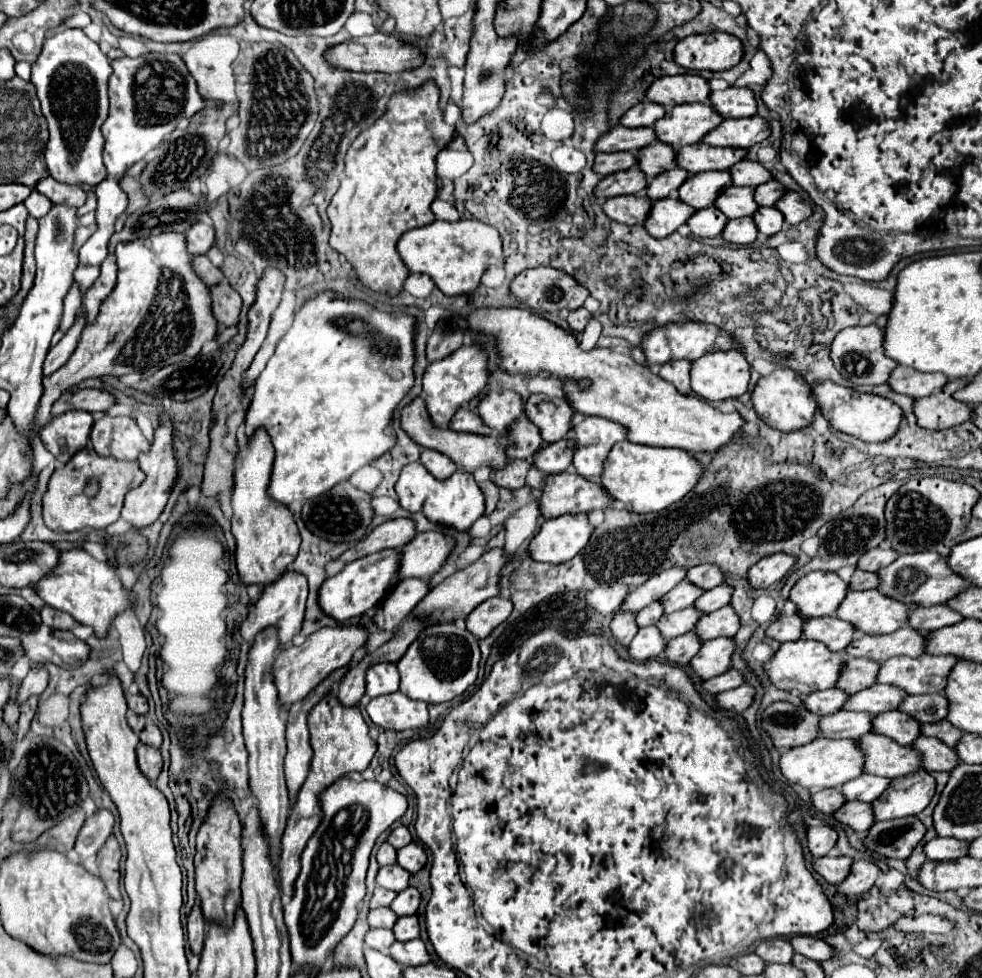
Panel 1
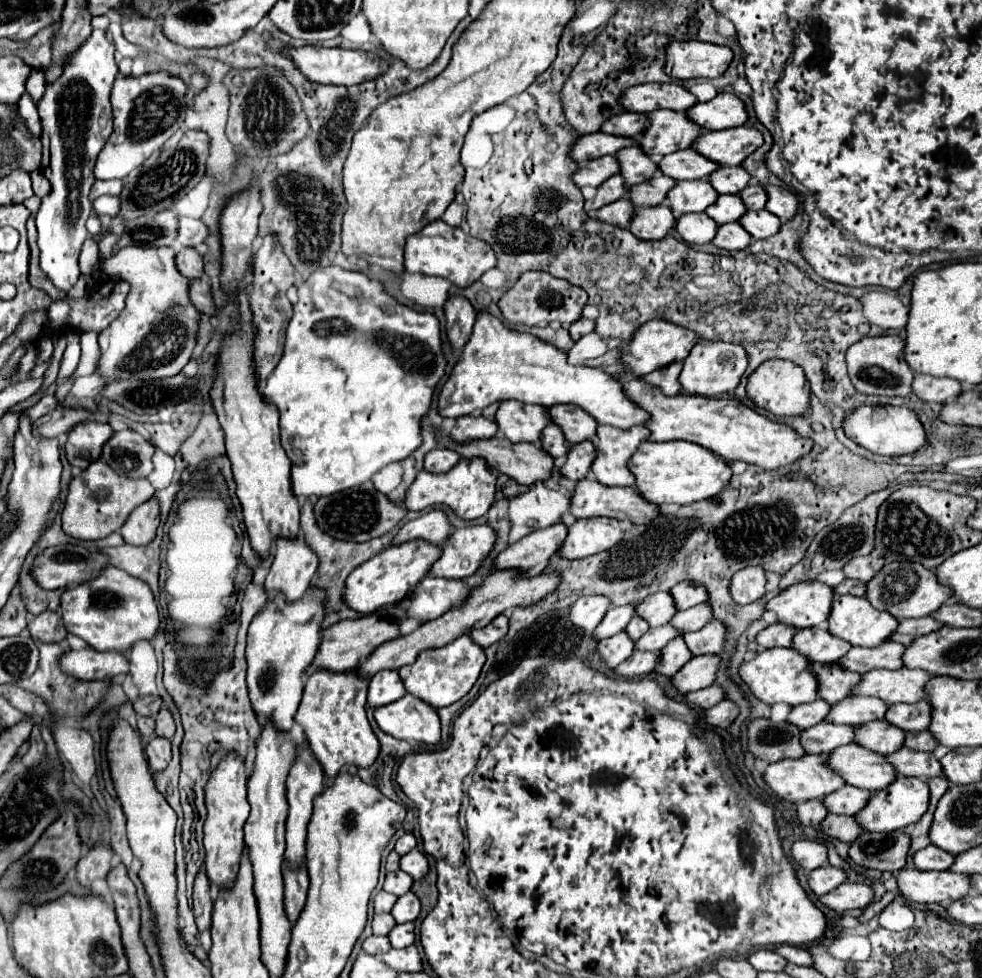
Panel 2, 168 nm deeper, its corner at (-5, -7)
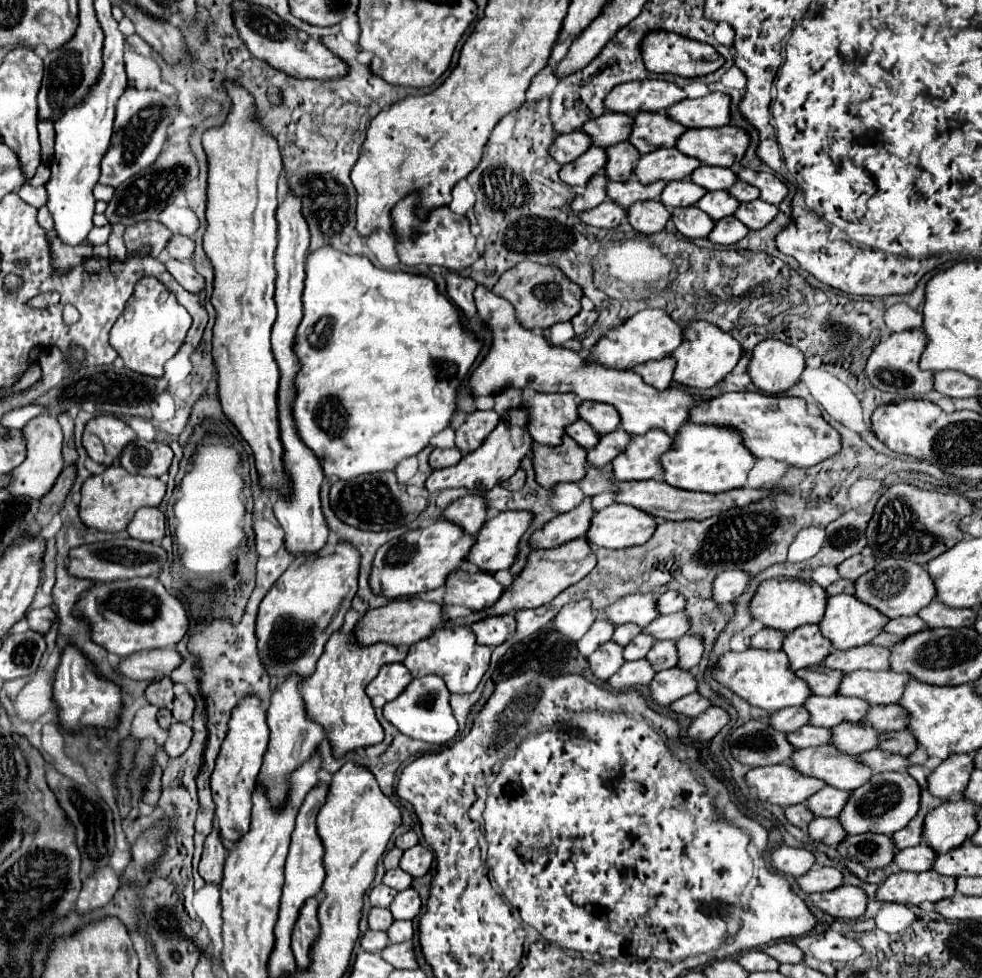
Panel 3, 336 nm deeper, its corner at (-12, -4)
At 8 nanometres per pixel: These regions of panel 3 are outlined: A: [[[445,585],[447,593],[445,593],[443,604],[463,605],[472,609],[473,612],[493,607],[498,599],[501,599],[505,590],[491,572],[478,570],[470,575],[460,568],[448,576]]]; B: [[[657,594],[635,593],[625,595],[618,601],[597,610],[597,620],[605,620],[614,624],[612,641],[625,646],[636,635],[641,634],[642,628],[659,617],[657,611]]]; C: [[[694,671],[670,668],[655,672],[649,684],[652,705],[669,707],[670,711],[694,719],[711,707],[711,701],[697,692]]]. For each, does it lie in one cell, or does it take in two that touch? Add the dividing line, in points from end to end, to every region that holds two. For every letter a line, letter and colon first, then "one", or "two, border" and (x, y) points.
A: one
B: two, border (615, 626), (631, 622), (636, 623), (641, 628)
C: two, border (696, 692), (689, 692), (674, 700), (668, 706)

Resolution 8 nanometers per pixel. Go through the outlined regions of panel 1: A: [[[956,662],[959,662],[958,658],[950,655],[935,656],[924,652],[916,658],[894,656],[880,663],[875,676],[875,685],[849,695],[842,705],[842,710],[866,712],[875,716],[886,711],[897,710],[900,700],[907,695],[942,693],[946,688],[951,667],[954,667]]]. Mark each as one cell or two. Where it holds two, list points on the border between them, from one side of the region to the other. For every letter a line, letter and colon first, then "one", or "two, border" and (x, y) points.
A: two, border (875, 683), (886, 683), (896, 686), (907, 694)

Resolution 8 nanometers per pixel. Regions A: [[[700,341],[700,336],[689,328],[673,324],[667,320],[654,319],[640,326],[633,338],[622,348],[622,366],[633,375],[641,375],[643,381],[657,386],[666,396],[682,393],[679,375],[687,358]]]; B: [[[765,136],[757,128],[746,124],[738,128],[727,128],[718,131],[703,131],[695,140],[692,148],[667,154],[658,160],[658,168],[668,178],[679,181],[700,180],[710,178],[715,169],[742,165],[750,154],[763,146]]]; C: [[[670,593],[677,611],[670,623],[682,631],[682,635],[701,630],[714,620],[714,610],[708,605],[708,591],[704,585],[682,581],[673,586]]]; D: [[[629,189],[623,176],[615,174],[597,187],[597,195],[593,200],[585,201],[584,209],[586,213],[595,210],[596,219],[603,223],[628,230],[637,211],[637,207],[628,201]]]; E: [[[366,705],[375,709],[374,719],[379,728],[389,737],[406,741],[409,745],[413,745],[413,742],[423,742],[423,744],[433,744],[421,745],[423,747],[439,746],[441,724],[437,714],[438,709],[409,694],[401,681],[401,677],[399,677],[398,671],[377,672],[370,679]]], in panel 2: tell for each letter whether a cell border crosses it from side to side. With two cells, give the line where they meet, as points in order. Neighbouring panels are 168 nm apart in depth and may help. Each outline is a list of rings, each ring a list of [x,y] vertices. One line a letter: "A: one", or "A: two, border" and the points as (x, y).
A: two, border (681, 363), (673, 361), (668, 365), (646, 373), (642, 377)
B: two, border (691, 148), (715, 161), (720, 166)
C: two, border (707, 602), (701, 602), (677, 611)
D: two, border (627, 198), (623, 197), (611, 201), (596, 211)
E: two, border (408, 693), (385, 705), (374, 708)

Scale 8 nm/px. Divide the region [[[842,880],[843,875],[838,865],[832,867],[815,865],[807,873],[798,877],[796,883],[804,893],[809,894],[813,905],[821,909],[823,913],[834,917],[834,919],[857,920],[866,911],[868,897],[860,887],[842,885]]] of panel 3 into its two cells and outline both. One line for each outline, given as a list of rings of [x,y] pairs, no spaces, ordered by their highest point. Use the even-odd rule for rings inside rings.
[[[813,866],[811,869],[798,877],[798,887],[808,894],[817,892],[833,891],[842,885],[843,875],[840,867],[835,866]]]
[[[841,885],[833,891],[809,894],[810,900],[823,913],[834,919],[857,920],[867,907],[868,897],[860,887]]]

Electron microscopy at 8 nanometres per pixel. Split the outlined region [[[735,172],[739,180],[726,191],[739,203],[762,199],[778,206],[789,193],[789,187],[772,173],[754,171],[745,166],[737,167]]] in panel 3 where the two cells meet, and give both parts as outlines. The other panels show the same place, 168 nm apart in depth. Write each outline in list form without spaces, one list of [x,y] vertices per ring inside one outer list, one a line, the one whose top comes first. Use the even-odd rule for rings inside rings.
[[[745,166],[737,167],[735,172],[739,181],[749,183],[758,189],[759,199],[772,205],[778,206],[789,193],[789,187],[772,173],[754,171]]]
[[[737,181],[733,186],[726,189],[727,193],[730,193],[734,199],[739,203],[753,201],[753,199],[759,199],[759,192],[756,187],[744,183],[744,181]]]

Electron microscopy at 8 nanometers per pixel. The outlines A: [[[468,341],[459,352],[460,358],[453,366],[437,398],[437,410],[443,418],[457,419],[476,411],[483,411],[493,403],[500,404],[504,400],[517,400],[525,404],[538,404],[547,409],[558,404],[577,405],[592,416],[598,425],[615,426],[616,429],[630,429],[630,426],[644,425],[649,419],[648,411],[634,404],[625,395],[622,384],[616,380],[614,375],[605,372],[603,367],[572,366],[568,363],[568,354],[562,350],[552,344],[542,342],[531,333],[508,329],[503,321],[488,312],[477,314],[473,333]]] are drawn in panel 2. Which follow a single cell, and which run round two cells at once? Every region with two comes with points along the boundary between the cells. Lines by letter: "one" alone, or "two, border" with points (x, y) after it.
A: one

